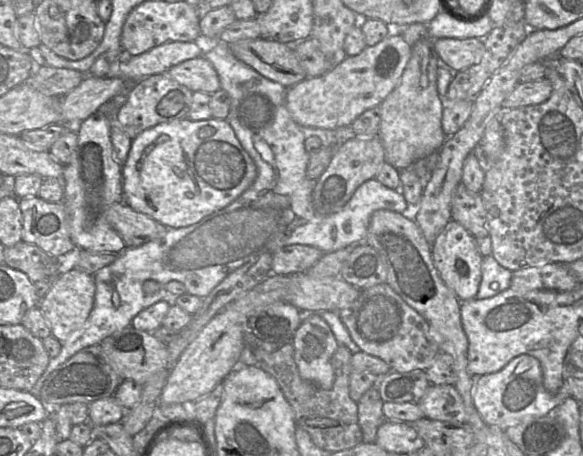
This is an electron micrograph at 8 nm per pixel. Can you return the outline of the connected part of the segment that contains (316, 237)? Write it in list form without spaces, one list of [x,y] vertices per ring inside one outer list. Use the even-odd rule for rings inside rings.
[[[201,39],[196,42],[165,42],[122,62],[118,76],[126,81],[140,81],[166,72],[183,61],[204,56],[218,74],[220,89],[230,96],[226,120],[256,164],[257,176],[252,185],[225,208],[193,225],[167,228],[162,238],[139,247],[125,248],[113,263],[94,274],[96,291],[93,309],[84,325],[60,342],[61,352],[49,360],[31,391],[38,397],[46,379],[61,364],[82,349],[98,345],[115,332],[130,326],[138,313],[164,300],[169,293],[166,284],[170,281],[182,283],[190,295],[205,298],[229,274],[263,253],[274,254],[285,246],[295,244],[316,247],[324,254],[334,252],[363,243],[370,218],[379,209],[413,213],[400,190],[390,189],[376,178],[362,183],[339,212],[318,213],[312,202],[316,180],[307,176],[310,157],[304,146],[307,130],[294,121],[286,107],[287,88],[238,60],[229,44],[221,40],[206,43],[209,44],[207,47]],[[147,280],[159,283],[158,292],[152,295],[144,293],[143,284]]]

